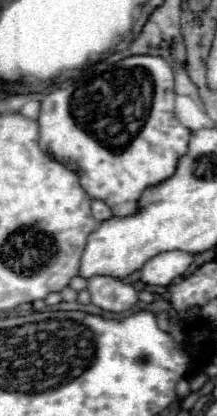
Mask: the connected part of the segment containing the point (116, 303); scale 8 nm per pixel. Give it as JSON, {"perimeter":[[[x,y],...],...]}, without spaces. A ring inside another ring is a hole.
{"perimeter":[[[94,276],[88,280],[88,292],[92,296],[92,304],[102,308],[104,312],[120,314],[136,306],[138,292],[116,278],[108,276]]]}

